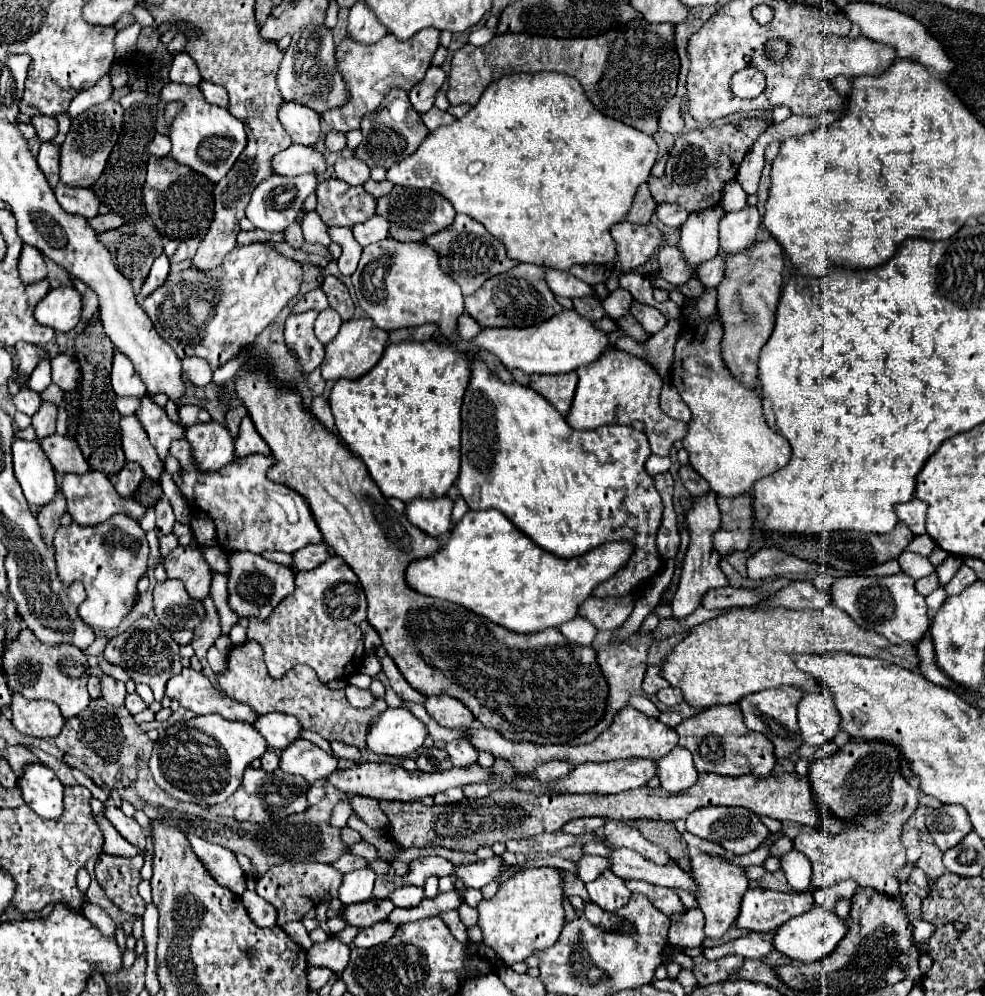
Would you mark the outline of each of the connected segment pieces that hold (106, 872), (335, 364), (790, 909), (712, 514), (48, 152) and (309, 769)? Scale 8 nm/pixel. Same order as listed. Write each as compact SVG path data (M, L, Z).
M143 854L133 858L119 856L99 856L95 864L95 878L107 896L131 916L145 912L145 902L137 892L137 884L141 882L141 866Z
M361 318L361 320L347 320L341 324L341 330L339 334L325 346L325 358L321 362L321 374L325 380L339 380L339 378L349 378L349 380L355 380L355 378L361 378L363 374L367 374L367 370L371 370L385 346L387 346L387 332L385 330L379 330L369 318Z
M749 888L741 902L737 926L753 932L773 932L789 918L813 906L813 894L785 894L767 888Z
M707 494L703 498L695 498L693 508L687 512L685 516L687 526L689 526L689 548L685 554L685 562L683 562L683 570L681 570L681 580L679 580L679 588L675 592L675 598L671 602L673 608L673 618L675 620L683 620L689 614L693 614L699 606L701 606L701 598L705 592L709 592L711 588L721 588L727 586L727 578L719 568L719 554L715 554L713 550L713 542L711 536L715 534L715 530L719 530L719 508L715 502L715 494Z
M43 142L39 156L37 156L37 164L39 164L41 172L45 174L49 186L55 188L59 182L59 146L55 146L51 142Z
M295 740L281 752L281 770L287 774L299 774L309 786L321 782L337 768L337 758L309 740Z

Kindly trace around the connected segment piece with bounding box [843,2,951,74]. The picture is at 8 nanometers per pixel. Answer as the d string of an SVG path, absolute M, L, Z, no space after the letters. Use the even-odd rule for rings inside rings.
M847 2L843 12L851 20L851 24L857 24L861 28L863 36L867 36L875 42L895 46L899 58L909 58L925 68L933 68L939 74L947 74L947 70L951 70L951 60L947 58L943 46L939 46L939 42L915 18L911 18L899 10L893 10L893 8L885 8L881 4L873 4L873 2Z

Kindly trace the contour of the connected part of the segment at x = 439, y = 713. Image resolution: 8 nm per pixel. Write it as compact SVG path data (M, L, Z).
M429 696L425 708L443 728L455 730L455 728L471 726L475 722L475 716L467 710L467 706L451 696Z

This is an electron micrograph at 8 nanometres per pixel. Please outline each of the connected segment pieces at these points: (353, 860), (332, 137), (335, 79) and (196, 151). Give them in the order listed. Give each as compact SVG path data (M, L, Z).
M345 854L343 858L339 858L335 864L333 864L339 872L343 872L343 874L347 874L347 872L353 872L353 870L357 870L357 868L365 868L365 866L369 866L369 862L365 860L365 858L361 858L361 856L355 856L355 854Z
M337 130L327 132L327 136L325 136L325 148L331 150L331 152L343 150L345 148L345 134L343 132L337 132Z
M305 26L293 34L291 44L279 64L277 88L285 100L309 106L317 114L329 108L339 108L347 100L347 86L335 66L335 44L331 30L325 26Z
M167 84L161 92L161 98L175 98L181 102L187 112L195 112L195 122L173 122L171 124L171 158L175 158L179 164L191 166L193 170L199 170L199 174L207 174L211 182L219 182L235 164L239 154L247 146L247 130L241 120L229 114L227 108L219 108L215 104L209 104L205 96L197 90L197 86L185 86L185 84Z

